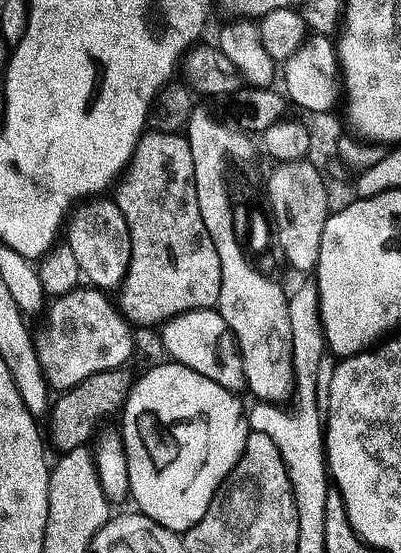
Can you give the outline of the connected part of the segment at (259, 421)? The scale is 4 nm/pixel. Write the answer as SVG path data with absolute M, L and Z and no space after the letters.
M291 311L292 318L292 358L294 359L294 412L286 408L273 408L273 403L258 402L248 412L248 428L250 432L268 434L272 442L276 442L280 454L284 458L288 470L296 504L301 507L304 498L314 488L314 470L316 464L326 462L326 438L324 435L324 412L318 409L318 379L322 376L322 359L328 356L326 335L322 330L322 321L317 311Z

